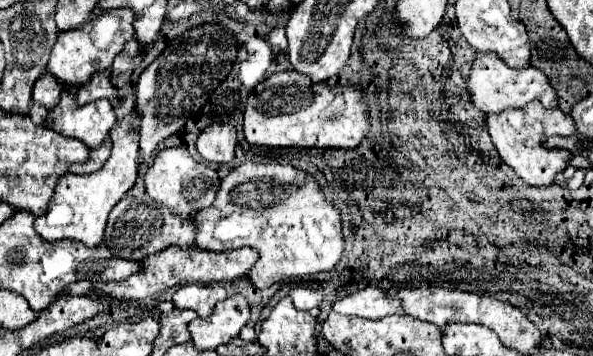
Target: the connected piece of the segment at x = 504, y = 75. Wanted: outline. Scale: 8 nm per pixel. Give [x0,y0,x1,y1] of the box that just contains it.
[469,53,557,113]

